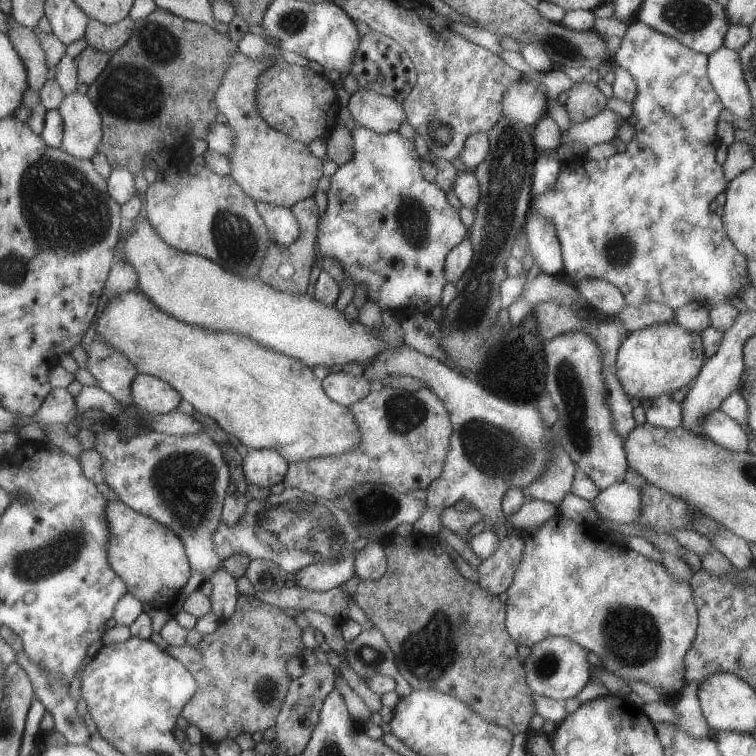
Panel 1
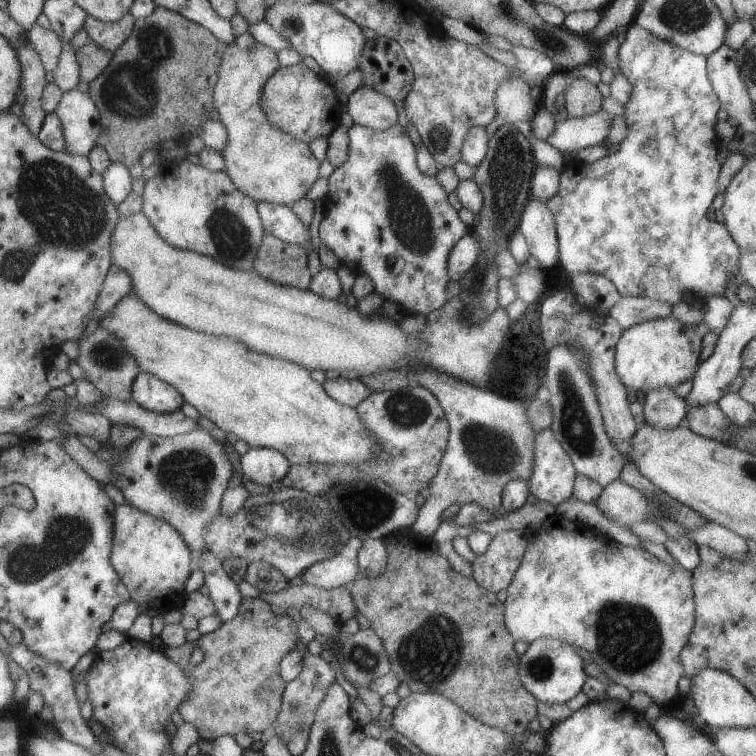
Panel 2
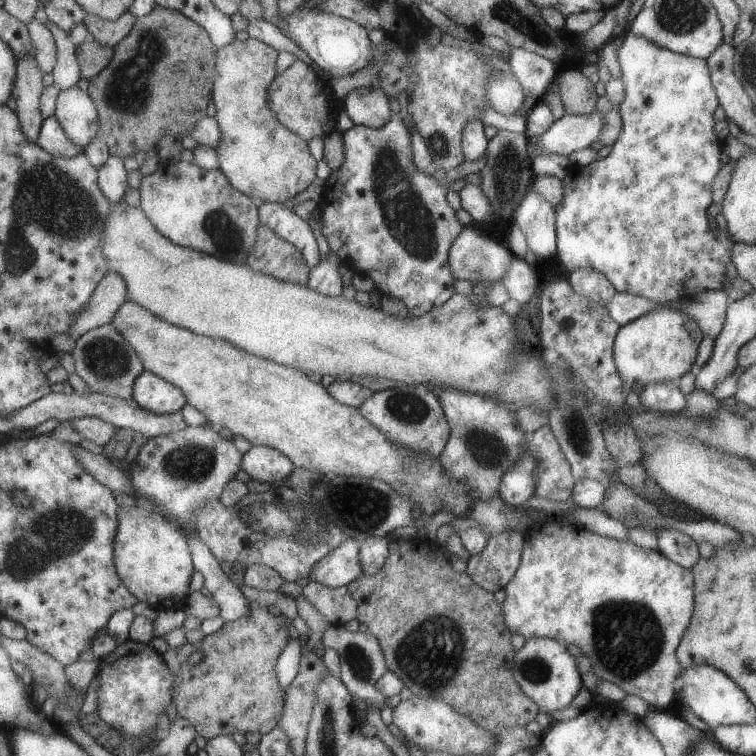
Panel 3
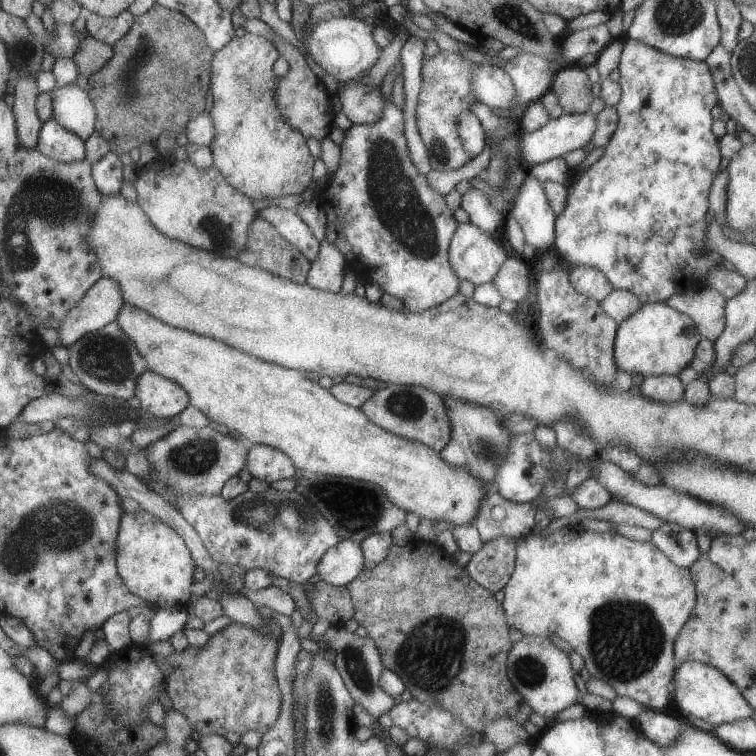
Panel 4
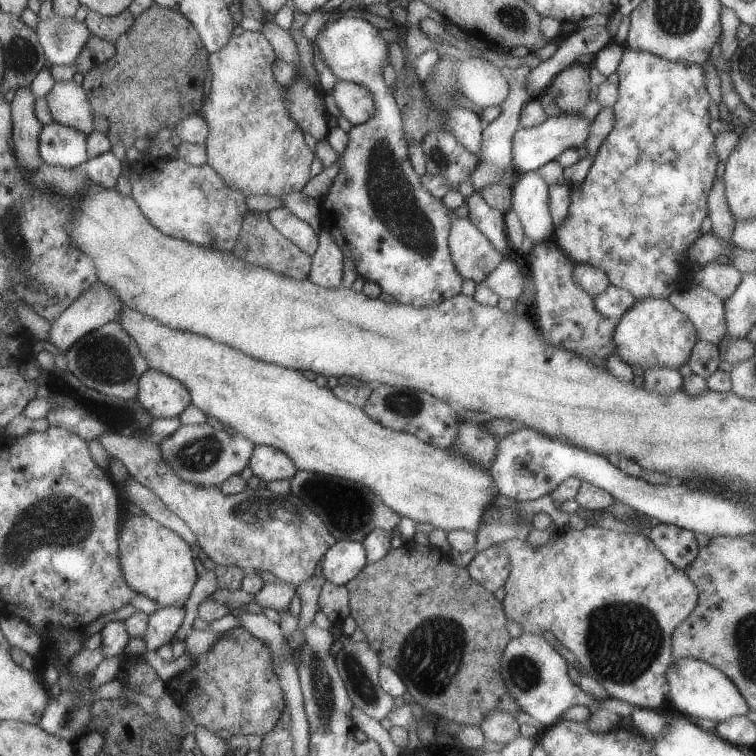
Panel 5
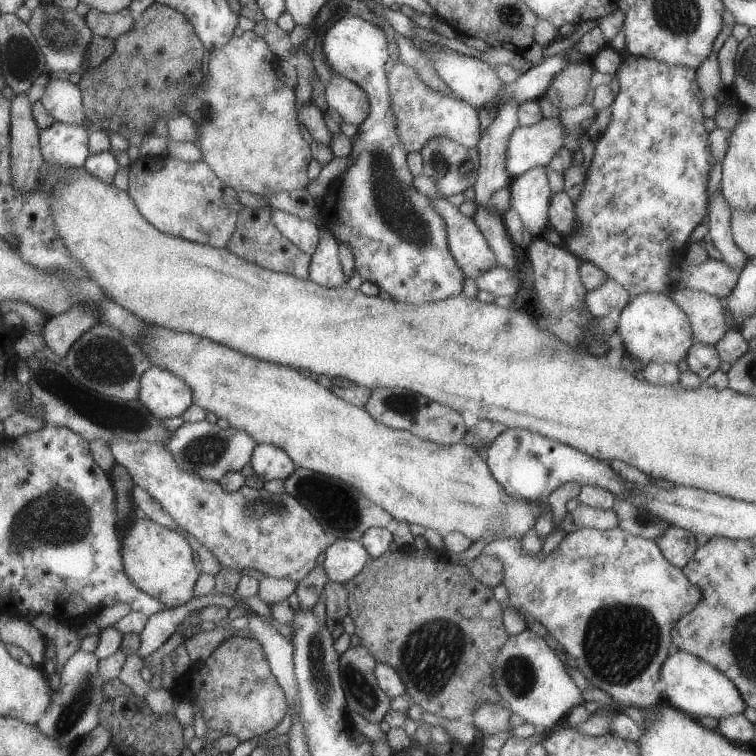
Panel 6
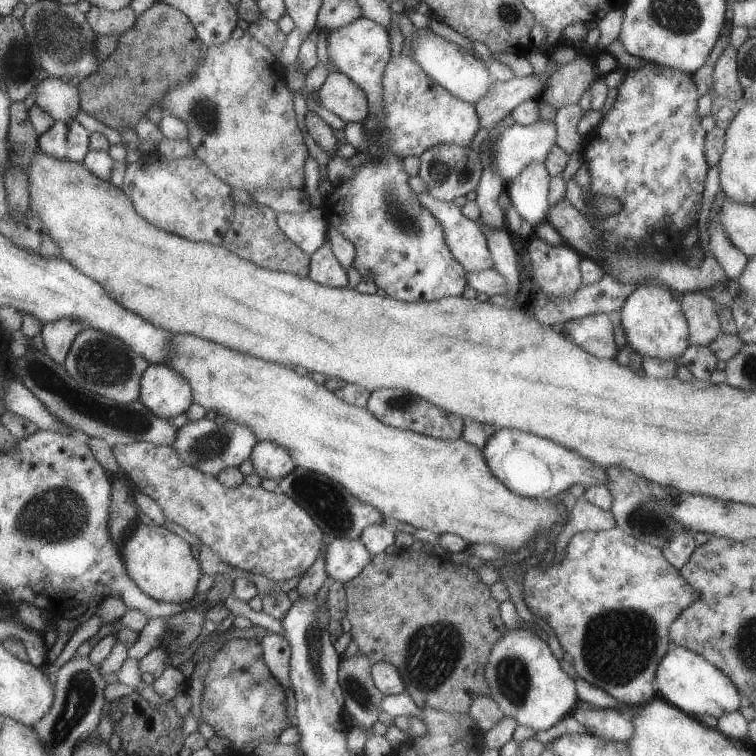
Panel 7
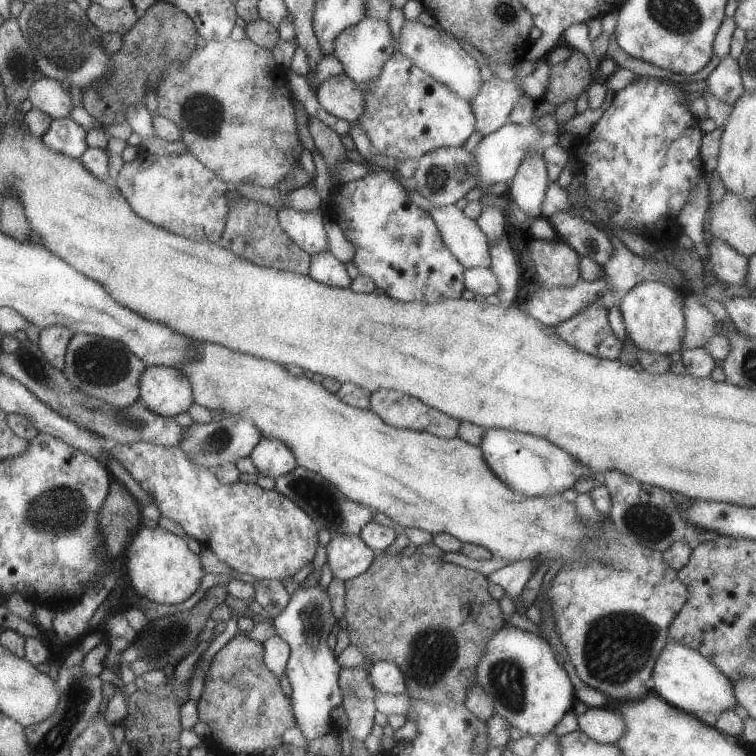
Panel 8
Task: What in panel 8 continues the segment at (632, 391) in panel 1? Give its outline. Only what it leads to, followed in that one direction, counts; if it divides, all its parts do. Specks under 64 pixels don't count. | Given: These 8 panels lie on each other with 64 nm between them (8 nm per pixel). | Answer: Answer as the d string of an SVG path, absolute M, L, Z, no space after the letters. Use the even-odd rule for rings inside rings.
M644 281L634 285L624 298L620 299L620 310L627 335L639 350L657 355L682 352L682 339L686 332L683 302L685 296L670 283Z

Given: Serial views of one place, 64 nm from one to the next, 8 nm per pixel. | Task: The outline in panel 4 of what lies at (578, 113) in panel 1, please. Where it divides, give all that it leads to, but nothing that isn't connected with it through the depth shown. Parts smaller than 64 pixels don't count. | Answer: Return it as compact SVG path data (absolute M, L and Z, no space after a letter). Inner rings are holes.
M564 66L556 72L551 89L566 113L588 113L590 104L595 99L592 84L582 68Z

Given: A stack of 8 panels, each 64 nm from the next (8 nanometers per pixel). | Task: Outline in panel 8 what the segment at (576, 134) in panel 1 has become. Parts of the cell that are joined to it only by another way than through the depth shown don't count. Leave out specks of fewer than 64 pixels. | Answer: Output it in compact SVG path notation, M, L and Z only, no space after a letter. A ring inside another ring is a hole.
M508 123L493 133L485 135L478 144L478 149L475 153L475 159L479 166L478 188L481 188L482 183L503 183L509 185L525 158L533 155L545 156L547 150L544 150L544 136L546 136L546 133L540 129L537 123L528 125Z

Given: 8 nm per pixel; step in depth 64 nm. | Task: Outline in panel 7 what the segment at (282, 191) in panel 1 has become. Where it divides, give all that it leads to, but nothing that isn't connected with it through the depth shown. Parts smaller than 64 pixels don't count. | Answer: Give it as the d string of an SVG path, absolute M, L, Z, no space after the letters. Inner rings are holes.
M246 30L239 39L233 37L221 45L210 45L202 55L197 73L187 84L175 86L163 98L162 112L186 121L190 144L196 157L233 189L250 193L262 190L304 189L304 162L309 148L298 127L294 103L295 92L287 85L277 56Z

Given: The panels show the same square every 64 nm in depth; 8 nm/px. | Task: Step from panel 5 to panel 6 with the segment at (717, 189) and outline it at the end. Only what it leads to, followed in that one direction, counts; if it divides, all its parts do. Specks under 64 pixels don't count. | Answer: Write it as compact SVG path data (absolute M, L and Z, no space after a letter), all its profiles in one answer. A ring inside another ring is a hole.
M721 189L709 197L707 206L709 234L710 240L713 240L714 246L722 255L722 260L731 268L740 271L747 264L749 256L745 255L734 242L731 231L731 209Z

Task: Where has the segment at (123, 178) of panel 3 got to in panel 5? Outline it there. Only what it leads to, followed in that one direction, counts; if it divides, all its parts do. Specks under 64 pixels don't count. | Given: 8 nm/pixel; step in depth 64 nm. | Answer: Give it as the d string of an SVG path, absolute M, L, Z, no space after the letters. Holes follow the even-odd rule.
M108 151L96 158L88 159L82 165L82 170L92 183L107 189L116 189L121 166L121 161L112 151Z

